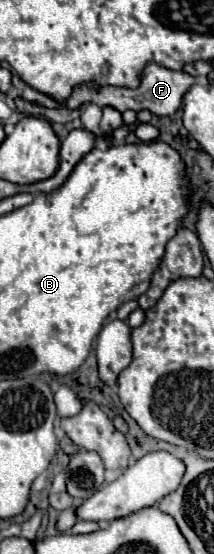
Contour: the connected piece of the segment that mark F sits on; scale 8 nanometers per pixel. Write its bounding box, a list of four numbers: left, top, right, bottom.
[64,62,194,116]

